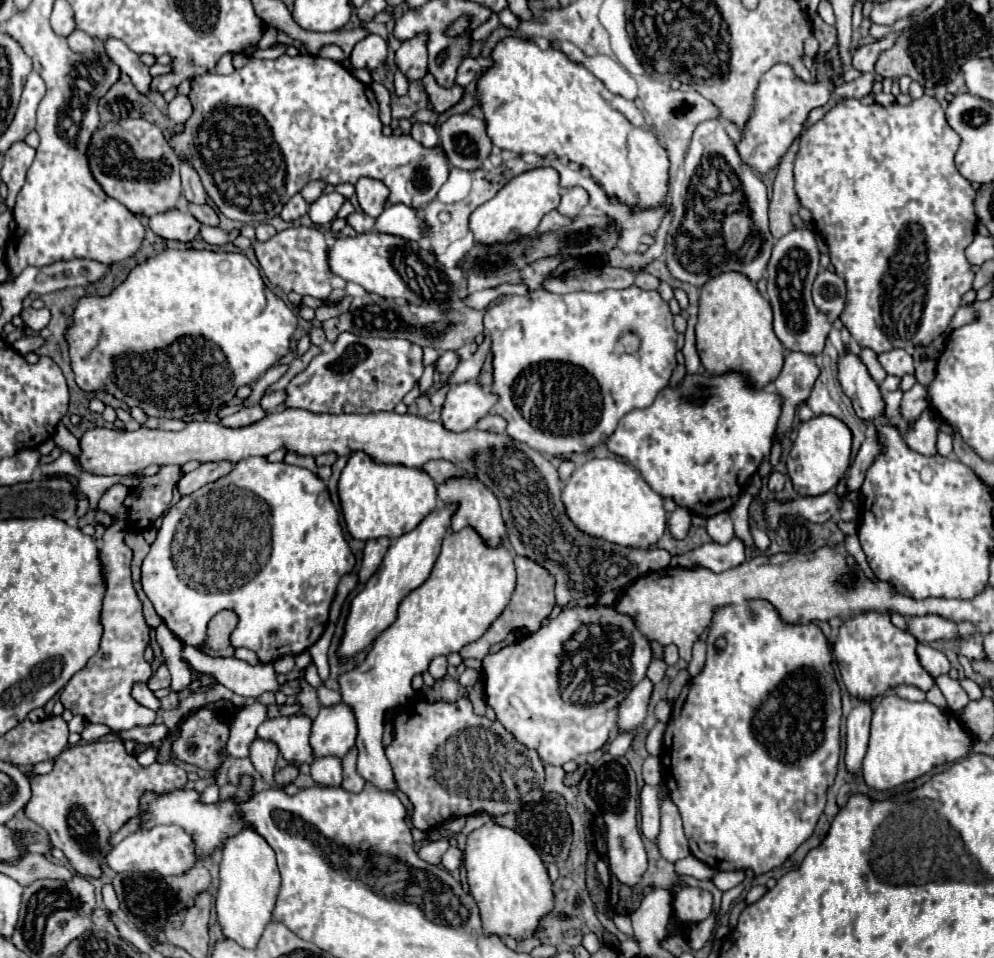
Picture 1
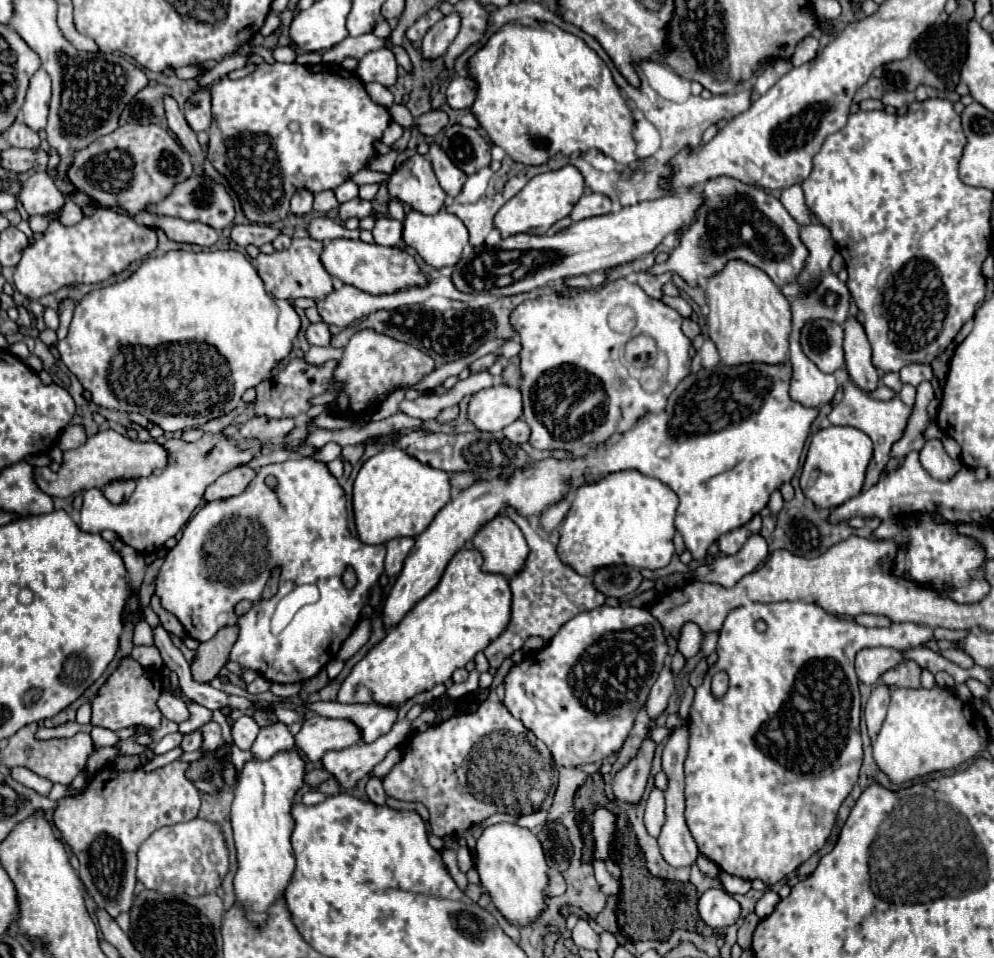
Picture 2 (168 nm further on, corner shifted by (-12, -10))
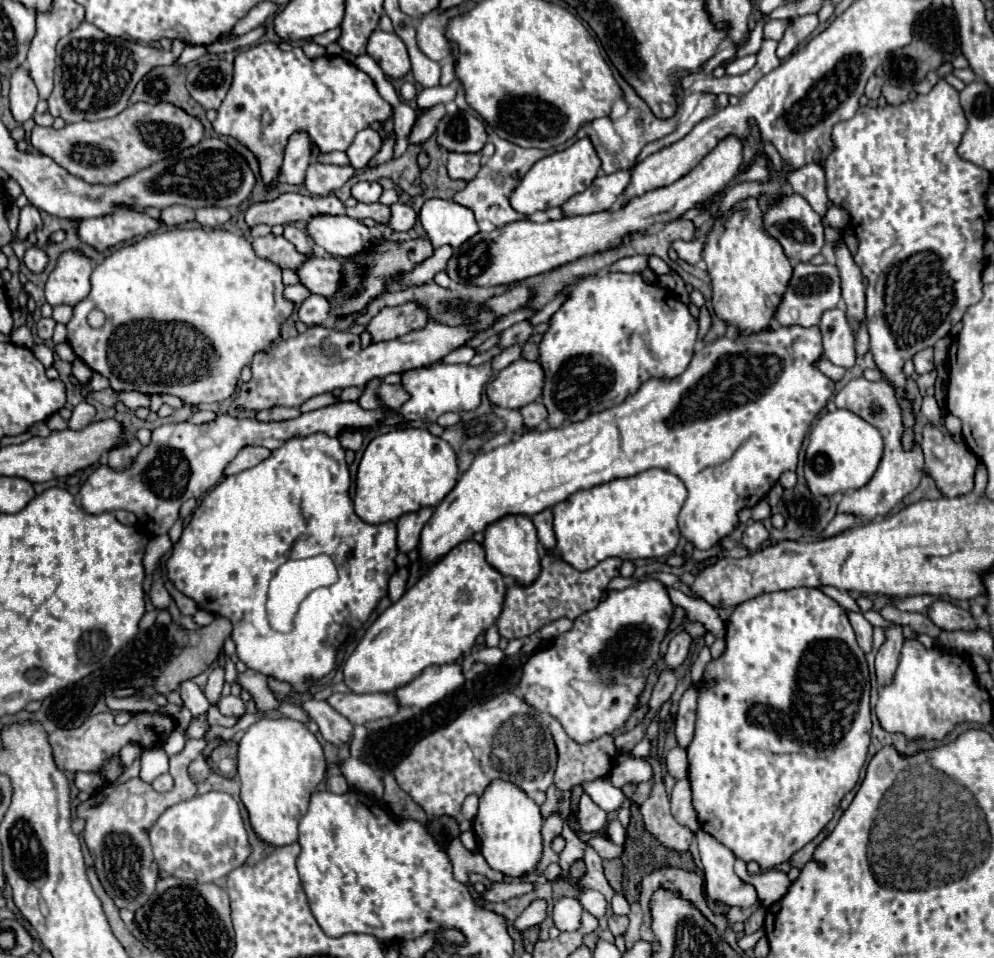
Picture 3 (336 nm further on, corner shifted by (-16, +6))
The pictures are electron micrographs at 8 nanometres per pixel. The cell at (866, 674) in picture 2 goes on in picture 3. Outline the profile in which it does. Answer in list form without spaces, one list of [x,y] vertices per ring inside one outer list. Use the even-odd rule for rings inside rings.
[[[848,612],[848,620],[856,632],[856,640],[864,652],[872,648],[872,624],[860,612]]]

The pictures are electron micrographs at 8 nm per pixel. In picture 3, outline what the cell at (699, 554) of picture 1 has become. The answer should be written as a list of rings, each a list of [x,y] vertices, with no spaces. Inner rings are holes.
[[[750,522],[744,530],[744,536],[742,536],[742,544],[748,548],[748,550],[758,550],[766,540],[768,540],[768,530],[764,528],[762,522]]]

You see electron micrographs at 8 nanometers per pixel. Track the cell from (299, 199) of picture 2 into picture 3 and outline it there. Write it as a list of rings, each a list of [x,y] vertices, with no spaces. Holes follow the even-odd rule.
[[[294,132],[288,138],[286,150],[284,150],[284,162],[282,162],[282,176],[288,184],[302,184],[304,172],[310,164],[310,136],[306,132]]]

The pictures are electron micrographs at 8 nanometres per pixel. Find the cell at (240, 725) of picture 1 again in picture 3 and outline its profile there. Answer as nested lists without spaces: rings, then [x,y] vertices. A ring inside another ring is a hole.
[[[222,696],[216,702],[216,708],[224,714],[224,716],[242,716],[244,714],[244,702],[238,696]]]

